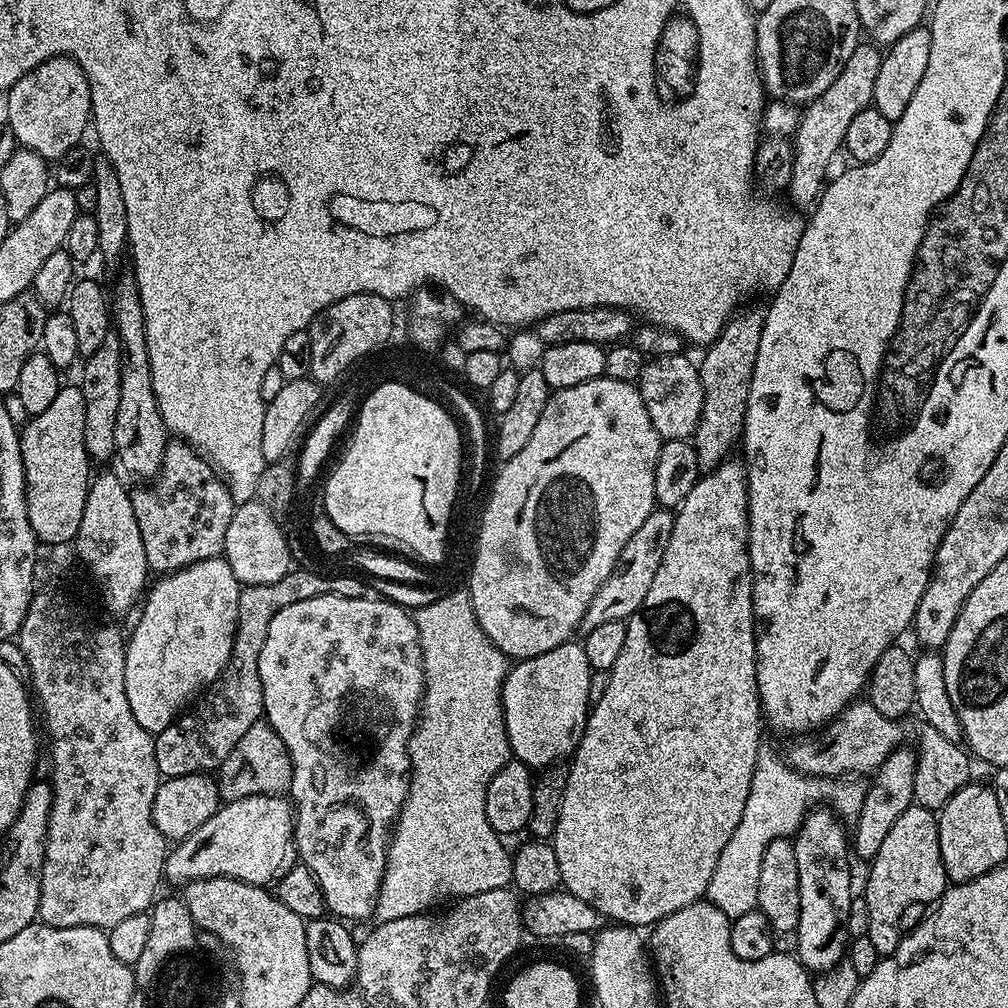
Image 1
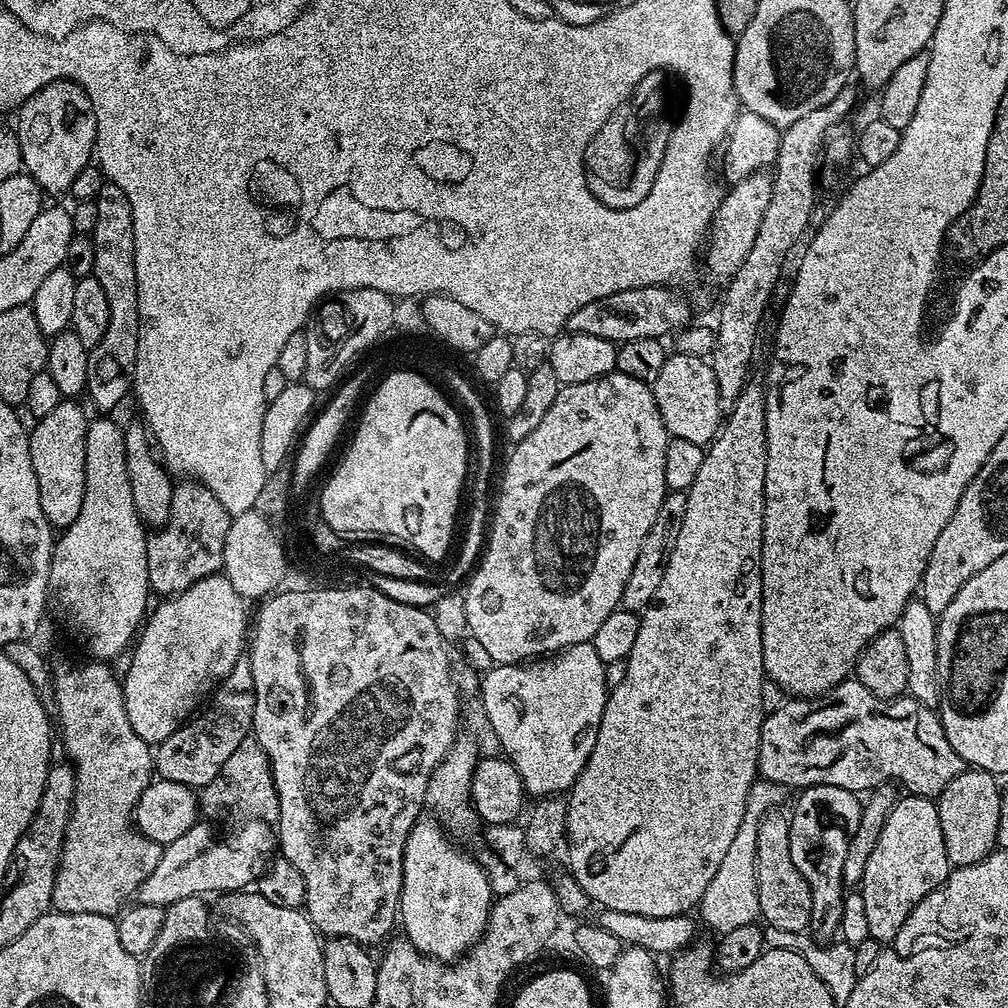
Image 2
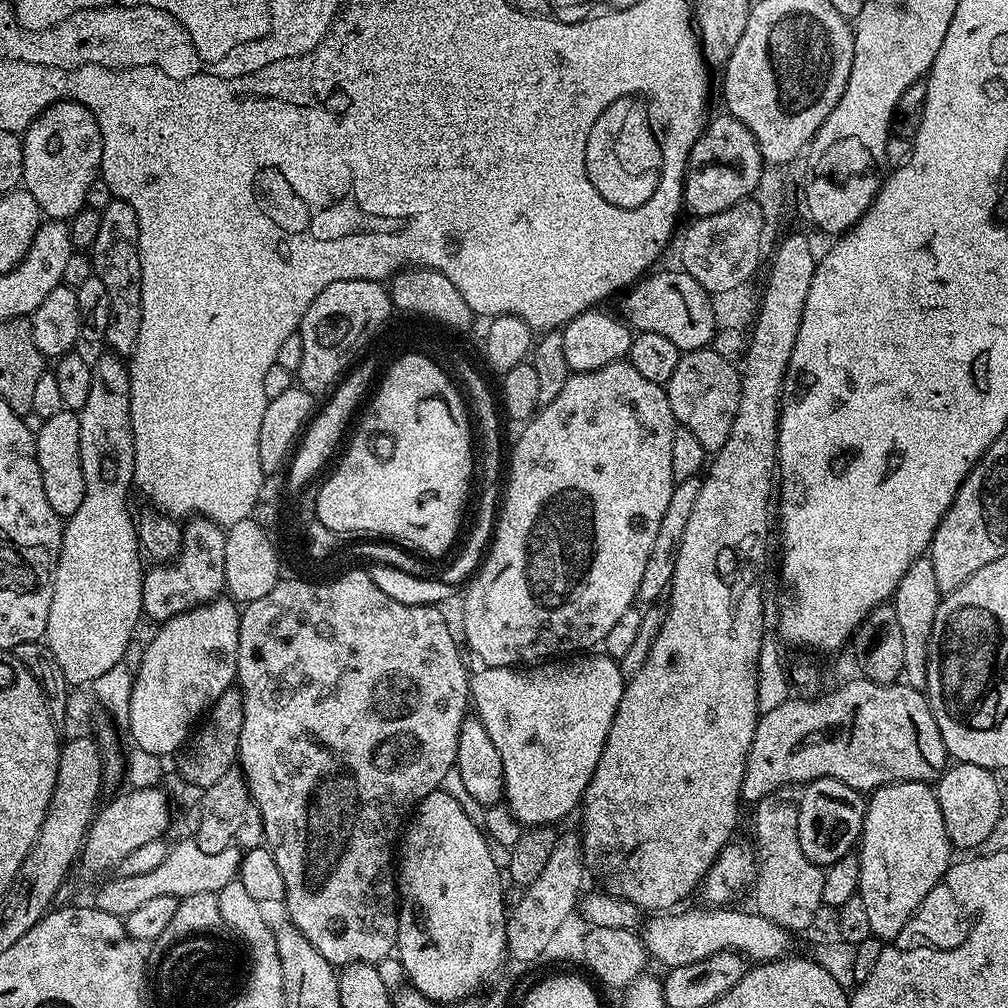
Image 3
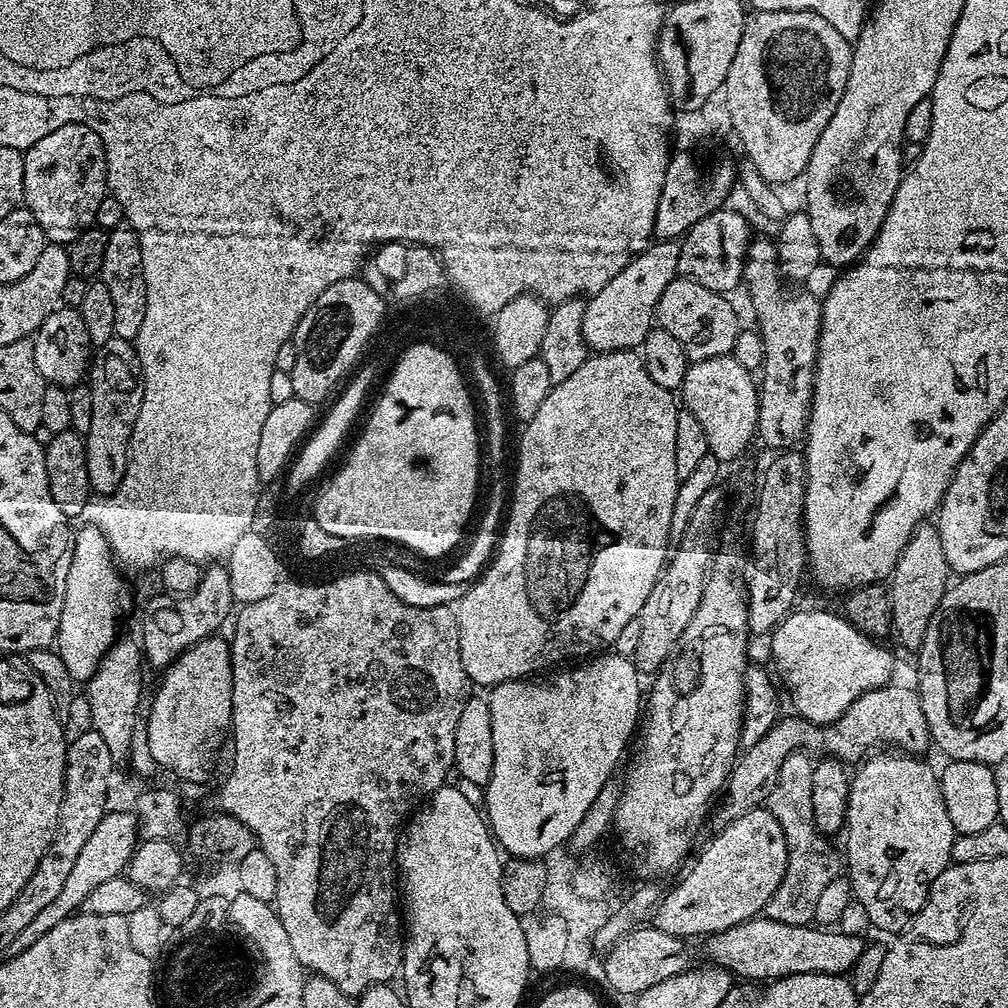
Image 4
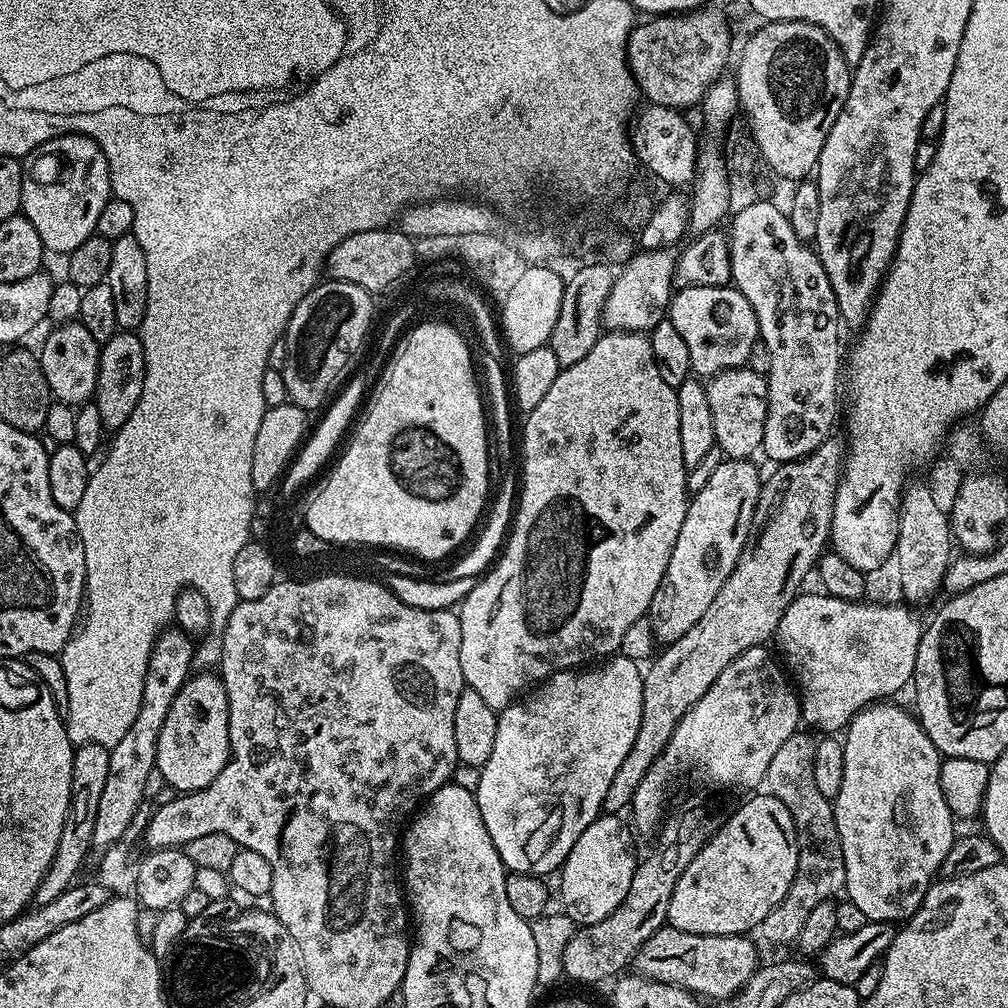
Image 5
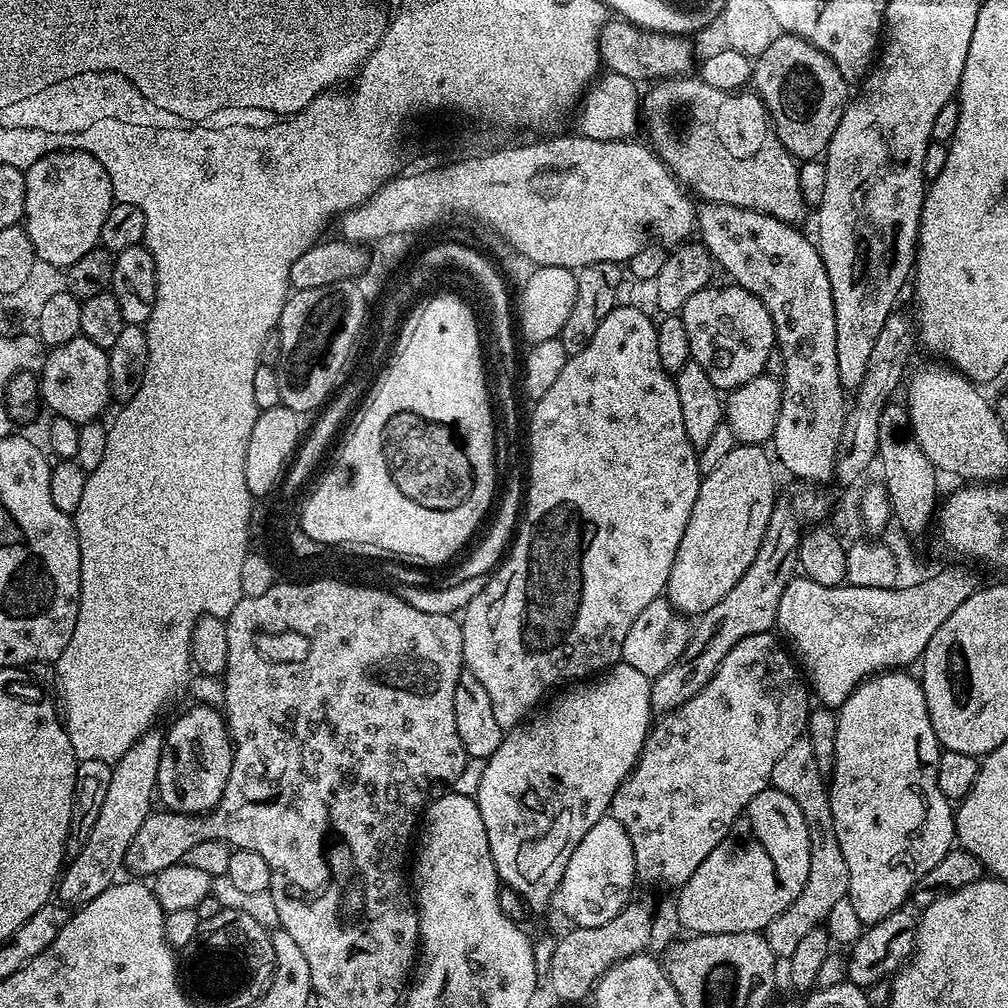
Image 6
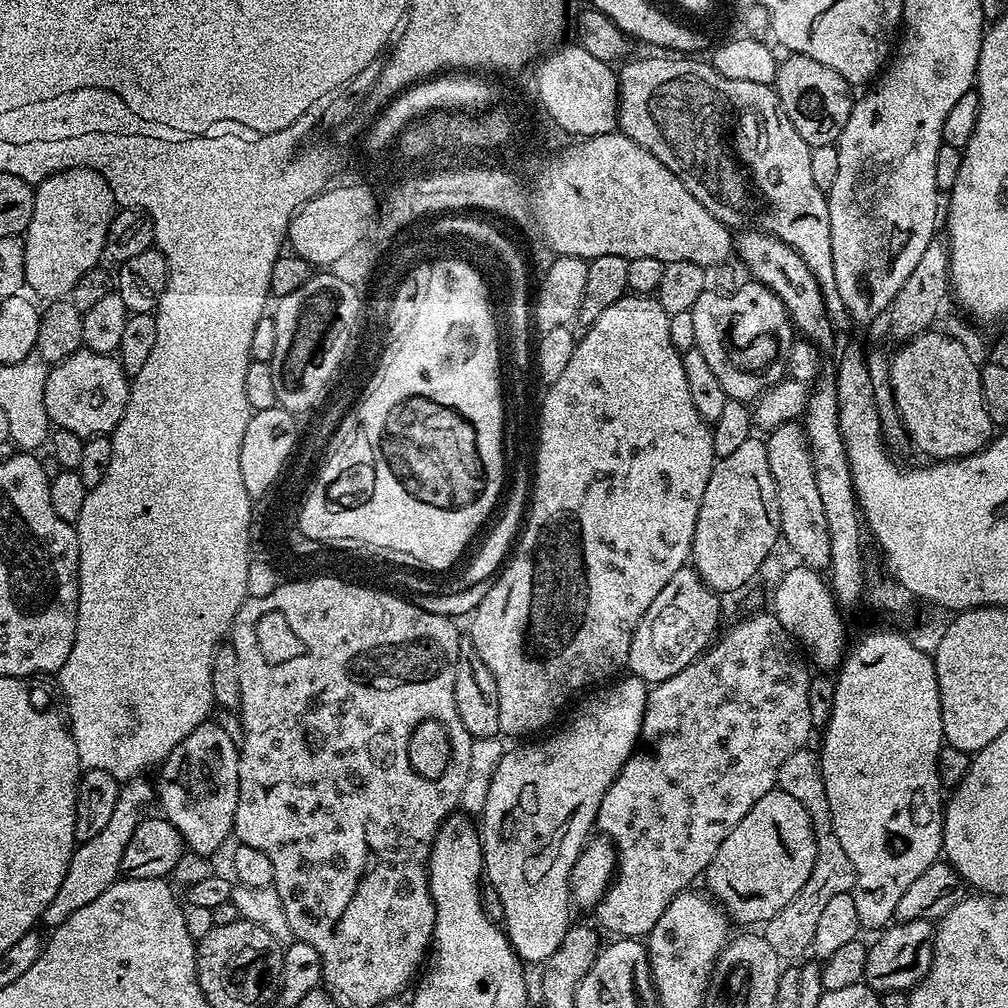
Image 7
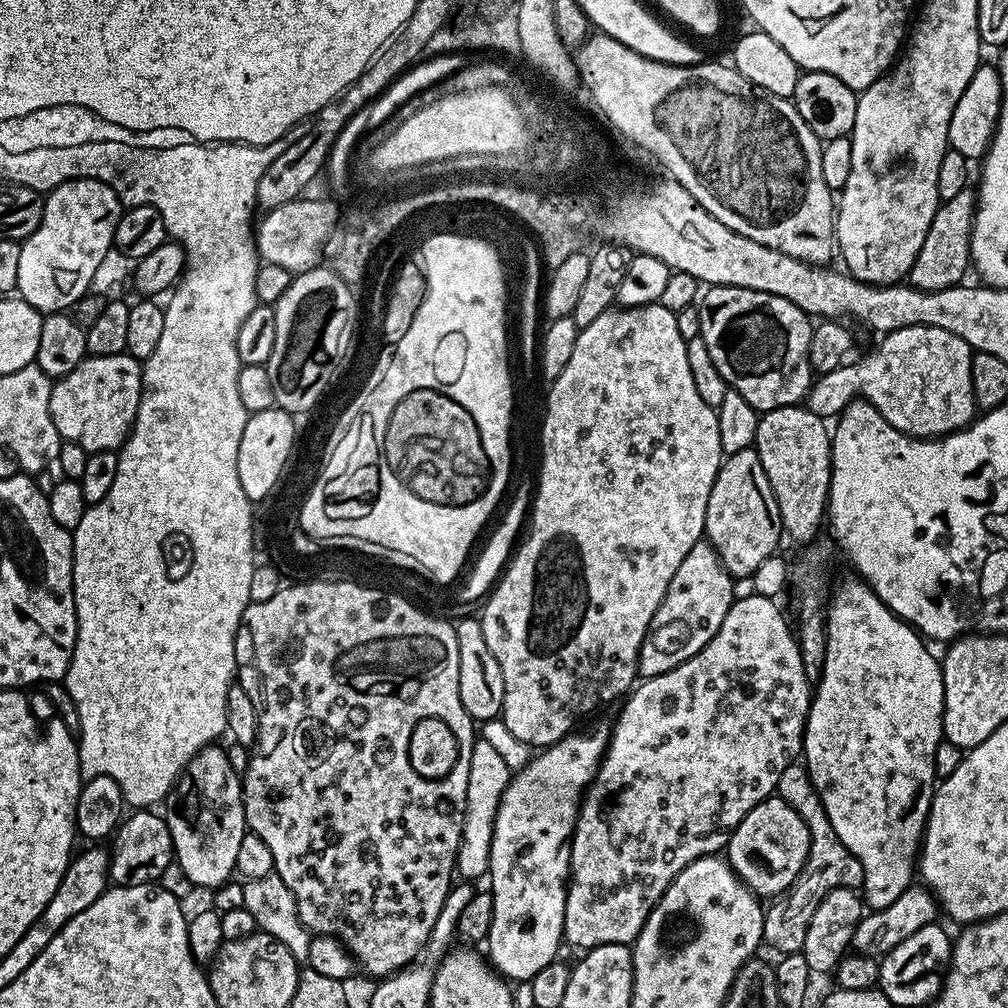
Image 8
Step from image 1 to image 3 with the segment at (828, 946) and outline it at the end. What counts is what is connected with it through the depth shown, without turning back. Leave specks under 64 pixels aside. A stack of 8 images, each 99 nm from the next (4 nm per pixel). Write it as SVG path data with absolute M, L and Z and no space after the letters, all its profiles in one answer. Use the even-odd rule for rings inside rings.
M828 777L809 781L801 792L802 796L796 805L799 810L798 836L802 852L815 864L826 868L847 855L859 841L866 802L863 795L852 787Z

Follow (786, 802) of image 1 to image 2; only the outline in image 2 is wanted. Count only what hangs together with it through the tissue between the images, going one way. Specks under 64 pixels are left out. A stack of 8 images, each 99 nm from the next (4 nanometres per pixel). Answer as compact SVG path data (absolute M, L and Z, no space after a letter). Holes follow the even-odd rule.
M760 778L752 785L746 814L742 818L742 826L738 826L738 835L734 843L727 848L718 866L718 874L714 874L710 886L706 886L706 894L702 894L698 905L699 919L709 924L716 934L730 930L738 930L738 926L750 926L761 919L760 903L756 900L756 828L766 813L777 807L776 804L786 795L785 789L779 784Z

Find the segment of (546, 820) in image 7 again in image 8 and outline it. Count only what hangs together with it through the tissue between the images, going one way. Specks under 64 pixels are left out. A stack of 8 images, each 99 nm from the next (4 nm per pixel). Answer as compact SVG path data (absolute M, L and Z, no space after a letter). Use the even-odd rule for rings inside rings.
M607 727L596 728L593 732L579 732L566 735L557 744L552 744L549 748L537 751L528 763L511 777L505 792L501 796L501 802L494 818L493 840L490 842L488 864L490 879L492 878L490 891L494 902L494 922L490 922L490 930L486 937L486 943L488 943L486 956L492 967L509 982L515 982L515 980L532 981L534 974L538 974L538 970L542 970L542 966L550 966L554 963L557 959L556 951L559 950L560 944L562 945L564 940L564 915L566 914L566 894L568 893L566 881L569 874L568 863L570 862L570 850L572 849L572 835L576 829L576 819L580 813L580 802L584 799L584 793L588 785L596 777L596 771L600 768L600 761L604 759L604 752L608 749L608 737L610 735Z

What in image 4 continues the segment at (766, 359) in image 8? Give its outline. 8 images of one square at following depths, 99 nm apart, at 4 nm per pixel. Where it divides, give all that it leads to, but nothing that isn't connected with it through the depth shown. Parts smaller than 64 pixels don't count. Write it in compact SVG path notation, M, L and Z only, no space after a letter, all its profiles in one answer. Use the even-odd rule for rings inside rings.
M685 278L671 280L666 290L662 290L655 323L674 334L674 338L678 338L678 342L682 342L682 346L689 349L697 360L729 355L742 329L739 316L727 295L720 295L696 280Z

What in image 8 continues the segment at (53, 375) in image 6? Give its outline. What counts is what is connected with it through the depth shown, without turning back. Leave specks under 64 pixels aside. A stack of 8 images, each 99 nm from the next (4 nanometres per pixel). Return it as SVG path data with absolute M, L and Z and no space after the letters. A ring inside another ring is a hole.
M127 351L105 356L87 355L82 363L74 366L70 374L59 377L52 385L50 394L50 416L54 426L64 442L82 446L82 450L89 452L116 452L128 440L138 414L138 402L142 398L141 361L129 356Z

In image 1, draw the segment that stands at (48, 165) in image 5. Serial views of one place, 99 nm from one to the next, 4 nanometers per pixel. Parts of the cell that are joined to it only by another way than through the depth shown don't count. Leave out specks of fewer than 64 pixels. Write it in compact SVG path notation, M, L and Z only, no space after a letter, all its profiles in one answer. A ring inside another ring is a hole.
M51 56L46 62L42 62L34 70L30 70L22 78L18 78L18 82L14 82L14 86L7 89L6 96L8 96L8 117L6 117L6 123L11 128L13 134L16 135L16 143L19 147L29 148L31 152L37 152L38 155L49 162L55 162L60 160L70 149L77 147L81 143L80 135L84 131L89 131L90 121L92 120L92 99L90 98L90 86L88 85L88 79L83 70L80 69L80 64L77 60L72 60L69 56Z

